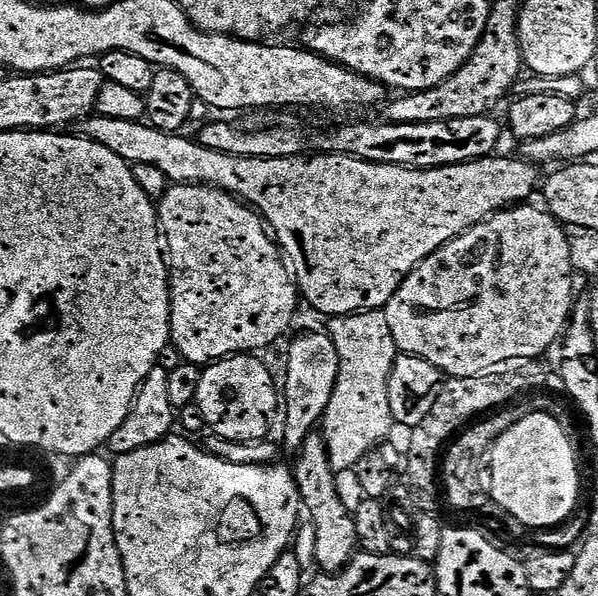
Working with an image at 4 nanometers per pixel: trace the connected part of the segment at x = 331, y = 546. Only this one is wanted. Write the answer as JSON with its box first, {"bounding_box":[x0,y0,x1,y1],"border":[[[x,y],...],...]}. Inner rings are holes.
{"bounding_box":[293,435,361,570],"border":[[[319,435],[311,436],[303,445],[301,457],[293,472],[298,483],[299,493],[308,505],[329,505],[319,517],[317,543],[319,551],[330,566],[330,570],[342,569],[352,561],[361,545],[361,536],[356,527],[354,512],[340,503],[341,495],[335,477],[335,466],[331,462],[326,440]]]}

